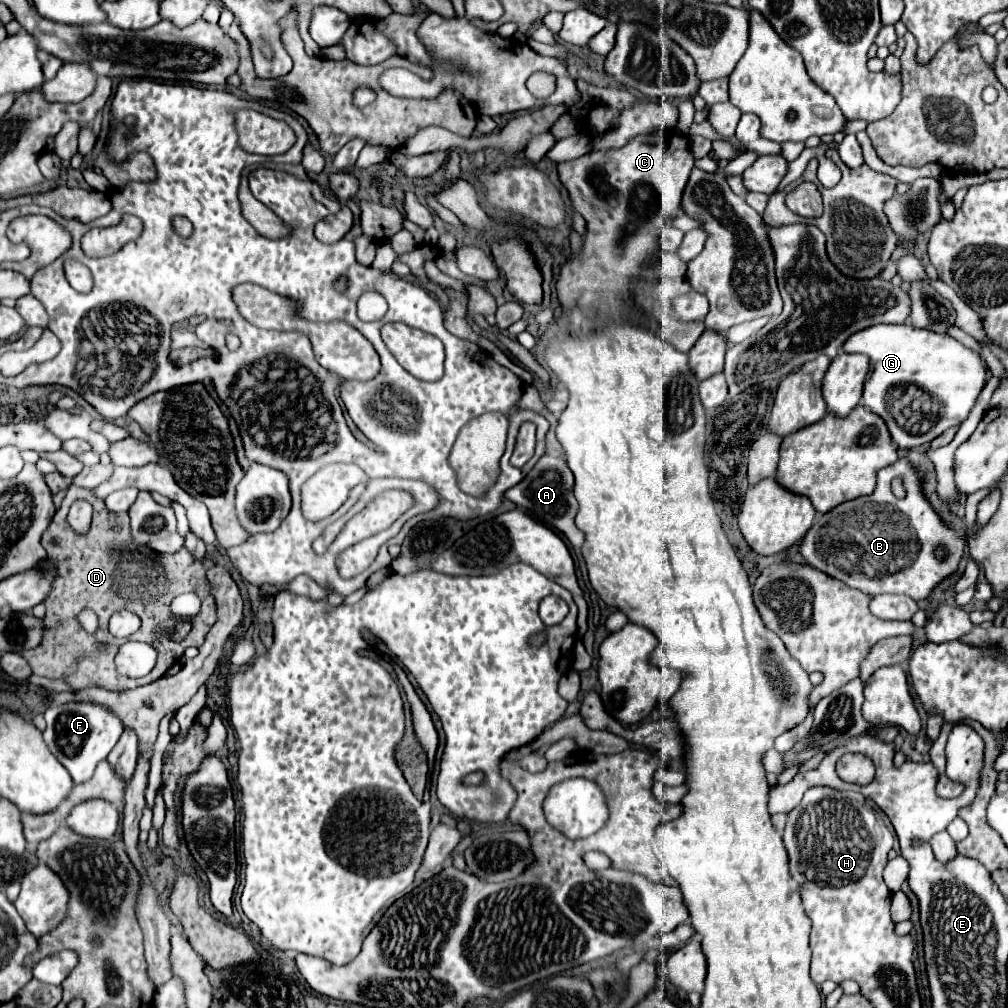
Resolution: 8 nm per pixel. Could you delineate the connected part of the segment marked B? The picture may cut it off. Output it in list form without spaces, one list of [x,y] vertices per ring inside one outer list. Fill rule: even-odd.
[[[898,459],[878,471],[878,485],[872,495],[852,499],[818,515],[800,545],[800,553],[808,565],[864,591],[870,597],[902,593],[914,601],[924,601],[940,581],[956,573],[958,563],[964,557],[966,539],[968,529],[948,527],[934,511],[924,493],[924,477],[916,465],[910,459]],[[894,477],[904,479],[904,499],[896,499],[890,491],[890,481]],[[938,545],[948,547],[948,561],[936,559],[934,549]]]

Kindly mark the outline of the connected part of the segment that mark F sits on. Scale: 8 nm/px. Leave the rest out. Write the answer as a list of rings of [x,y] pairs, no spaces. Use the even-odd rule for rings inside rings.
[[[66,703],[60,707],[50,707],[44,711],[44,717],[48,723],[44,731],[44,741],[60,759],[60,763],[68,767],[74,785],[84,783],[92,777],[96,765],[108,757],[124,731],[120,721],[116,721],[116,717],[108,713],[108,709],[88,703]]]

